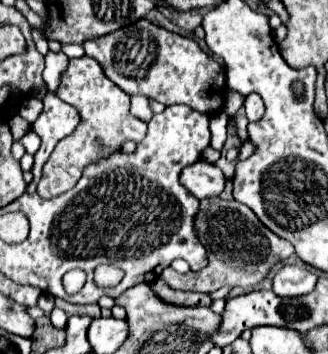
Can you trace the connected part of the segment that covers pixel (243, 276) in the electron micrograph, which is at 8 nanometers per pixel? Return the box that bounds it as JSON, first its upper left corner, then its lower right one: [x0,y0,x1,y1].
[160,198,294,294]

